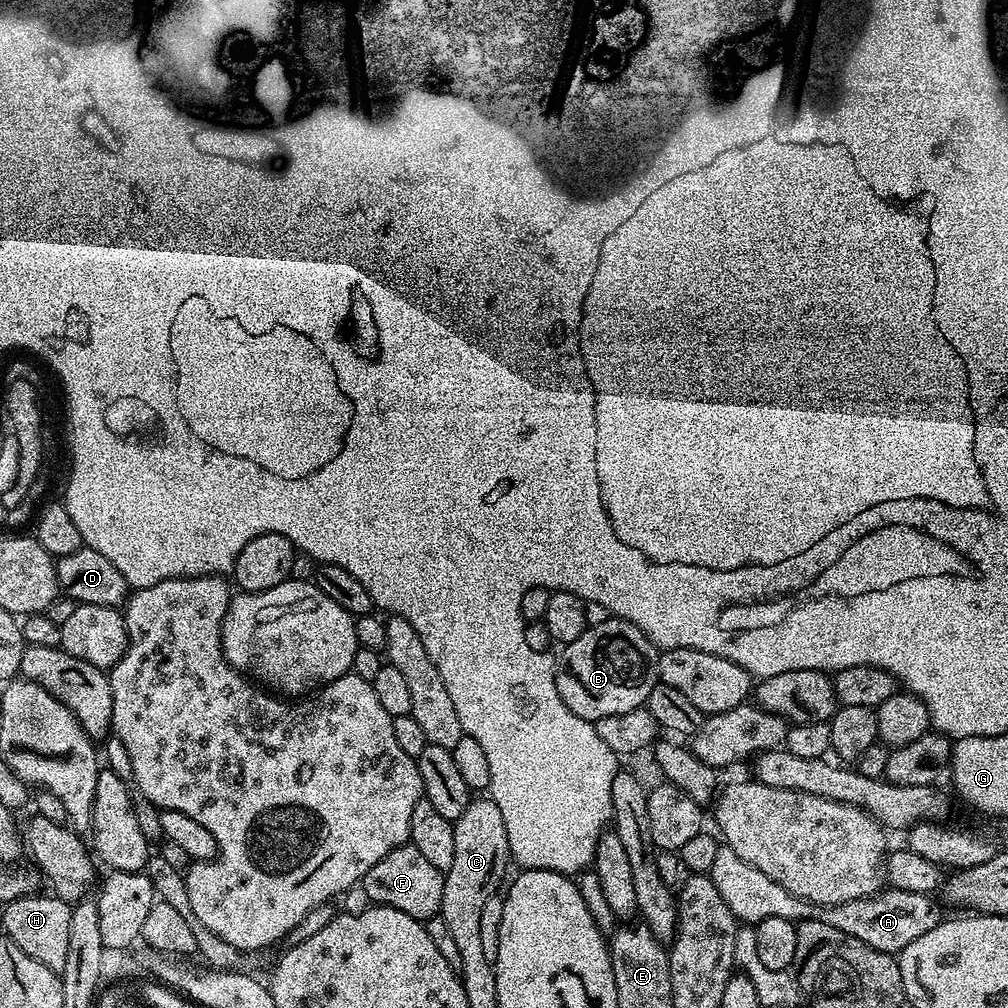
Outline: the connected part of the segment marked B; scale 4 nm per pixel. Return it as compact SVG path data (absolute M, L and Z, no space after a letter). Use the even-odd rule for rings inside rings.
M611 618L601 624L593 624L574 642L563 645L560 661L554 664L556 669L556 695L562 698L578 718L597 721L611 715L624 714L626 711L642 708L647 705L650 690L658 683L658 658L660 652L648 635L638 626L625 620Z

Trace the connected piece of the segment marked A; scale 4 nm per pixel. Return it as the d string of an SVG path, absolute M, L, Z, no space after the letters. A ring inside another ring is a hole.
M892 888L882 890L874 896L825 907L822 919L830 926L842 930L842 934L850 934L858 938L858 942L874 946L874 950L898 954L906 946L910 946L914 938L922 938L926 930L934 930L934 926L940 923L942 913L936 909L932 899L931 895L923 892L907 892L901 888Z

